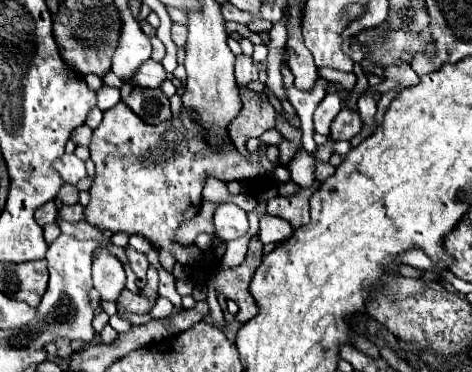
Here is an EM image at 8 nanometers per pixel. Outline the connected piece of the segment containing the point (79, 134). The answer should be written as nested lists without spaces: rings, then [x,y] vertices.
[[[83,124],[83,126],[79,126],[79,128],[73,130],[71,140],[73,140],[75,144],[83,144],[83,146],[87,146],[89,140],[91,140],[91,132],[93,132],[93,130],[91,130],[87,124]]]

